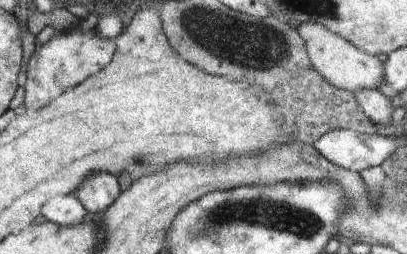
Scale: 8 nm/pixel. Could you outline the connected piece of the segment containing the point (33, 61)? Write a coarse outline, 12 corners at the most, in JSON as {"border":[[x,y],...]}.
{"border":[[56,32],[29,60],[28,108],[114,60],[116,38]]}

